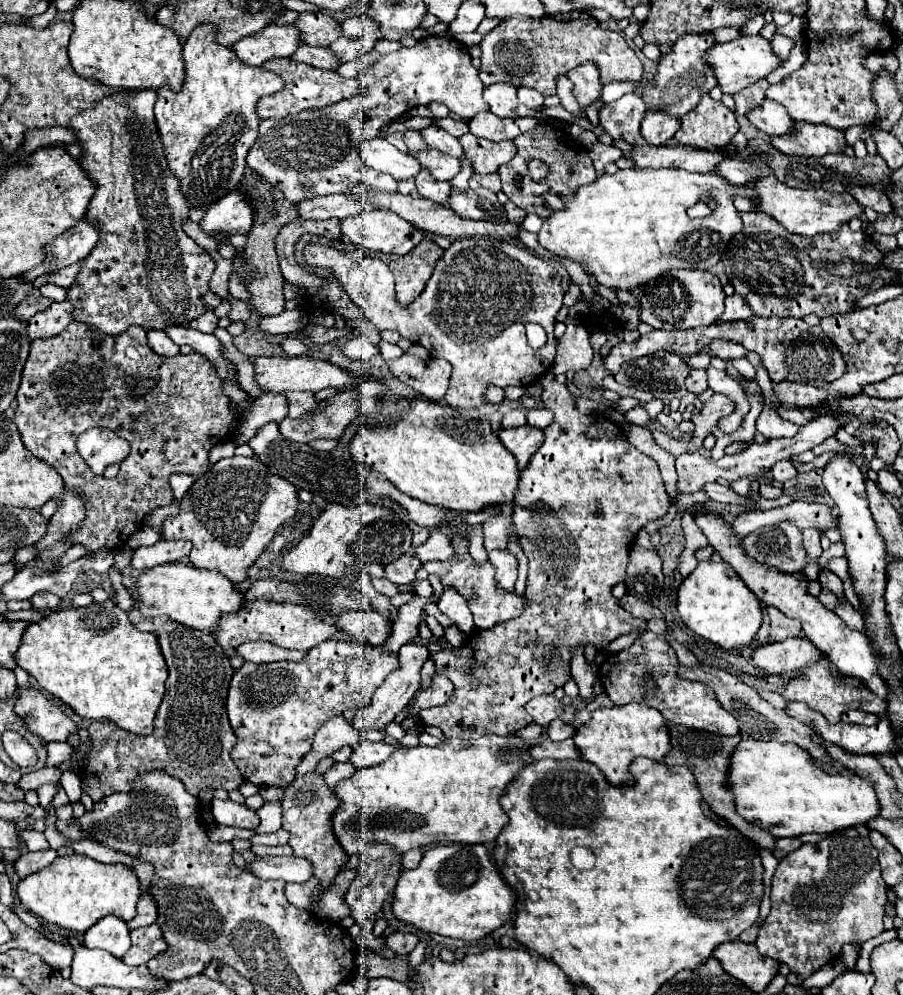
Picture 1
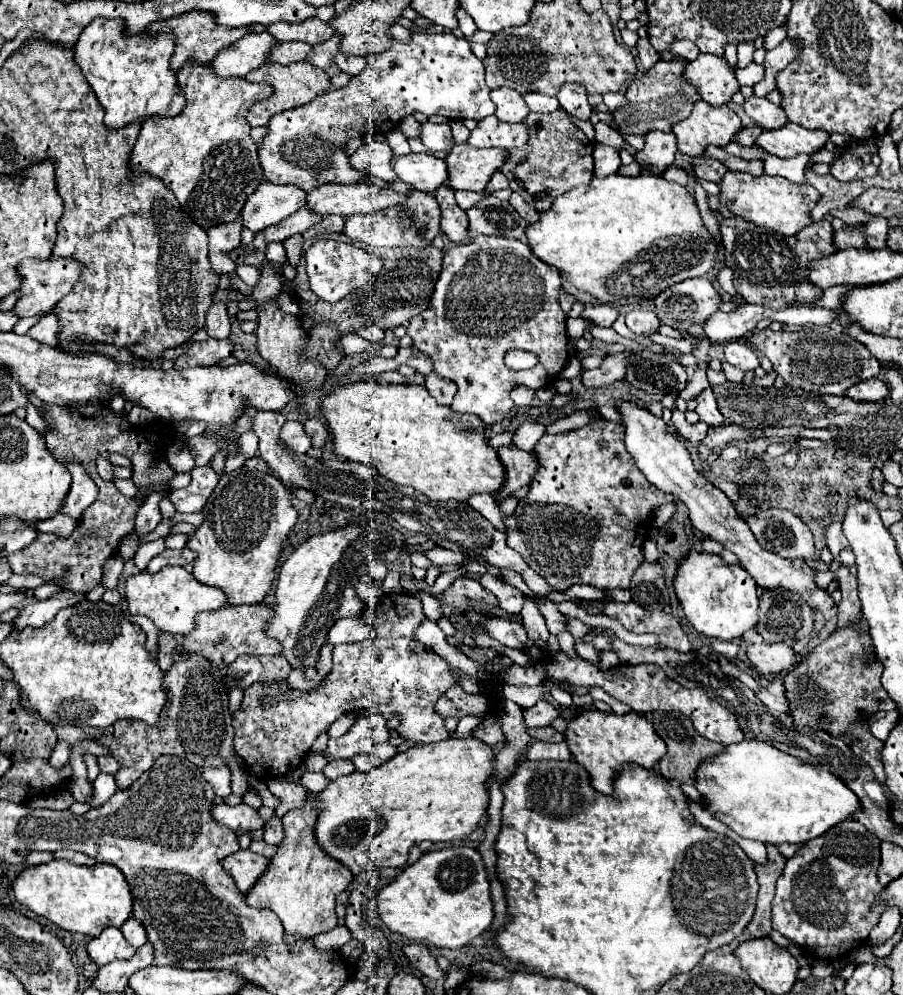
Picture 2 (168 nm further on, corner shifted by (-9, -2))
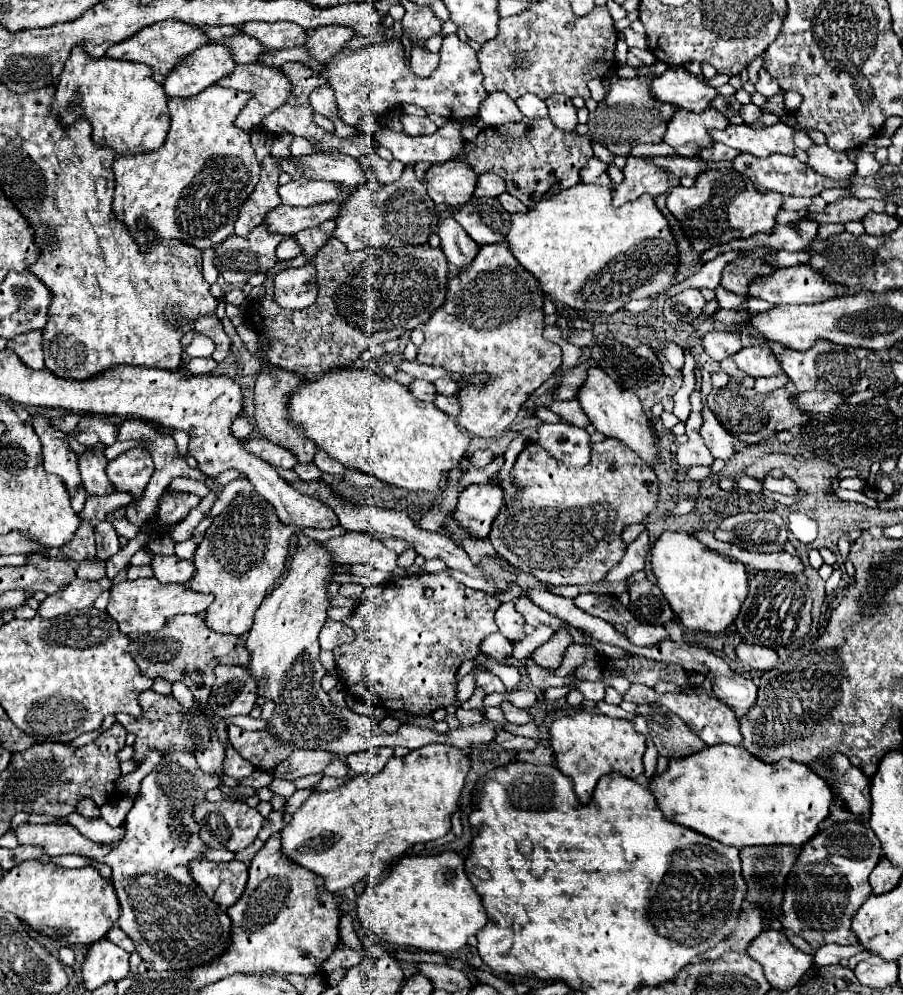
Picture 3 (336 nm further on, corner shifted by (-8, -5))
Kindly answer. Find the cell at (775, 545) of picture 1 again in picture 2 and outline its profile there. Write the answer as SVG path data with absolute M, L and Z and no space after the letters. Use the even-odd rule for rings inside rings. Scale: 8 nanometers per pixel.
M760 510L746 518L758 544L782 558L814 558L812 532L788 510Z

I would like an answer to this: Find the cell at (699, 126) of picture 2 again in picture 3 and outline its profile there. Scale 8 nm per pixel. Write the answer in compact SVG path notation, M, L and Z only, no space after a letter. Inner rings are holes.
M709 107L703 113L679 109L669 121L663 141L683 157L699 157L701 149L713 145L709 131L725 127L729 127L729 119L715 107Z

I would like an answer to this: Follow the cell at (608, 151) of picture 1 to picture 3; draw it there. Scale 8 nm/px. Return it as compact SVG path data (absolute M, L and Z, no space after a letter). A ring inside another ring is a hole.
M591 157L587 165L581 169L581 183L593 183L593 185L605 185L611 187L611 179L607 175L607 163L599 161L597 157Z

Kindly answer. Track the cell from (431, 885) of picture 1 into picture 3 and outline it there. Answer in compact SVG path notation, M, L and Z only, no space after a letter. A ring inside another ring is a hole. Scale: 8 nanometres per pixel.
M453 851L401 857L383 883L367 887L357 911L361 923L381 941L433 953L463 949L487 923L481 897L465 873L465 859Z

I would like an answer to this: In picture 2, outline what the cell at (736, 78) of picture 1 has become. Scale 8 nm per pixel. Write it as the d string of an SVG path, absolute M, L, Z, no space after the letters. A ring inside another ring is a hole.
M700 54L694 62L688 62L682 76L710 106L728 104L740 90L730 64L712 54Z

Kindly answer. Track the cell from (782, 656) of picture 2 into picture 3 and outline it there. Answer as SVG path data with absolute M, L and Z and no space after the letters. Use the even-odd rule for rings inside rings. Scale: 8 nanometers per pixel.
M741 643L735 649L739 661L751 669L759 669L759 671L769 671L779 663L779 655L769 649L769 647L761 647L761 645L747 645Z

